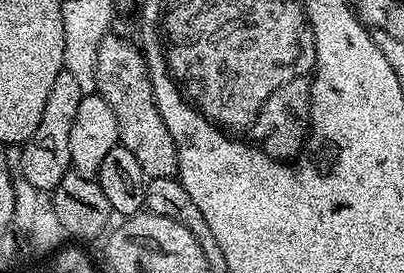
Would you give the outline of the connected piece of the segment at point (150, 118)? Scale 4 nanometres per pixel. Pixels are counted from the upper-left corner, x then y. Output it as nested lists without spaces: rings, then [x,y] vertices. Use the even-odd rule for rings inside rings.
[[[106,34],[99,44],[97,64],[95,66],[96,95],[105,99],[107,106],[117,119],[117,138],[120,147],[131,150],[143,166],[146,177],[167,178],[177,176],[177,147],[159,114],[155,104],[155,94],[151,86],[149,71],[145,65],[145,55],[132,39]]]

